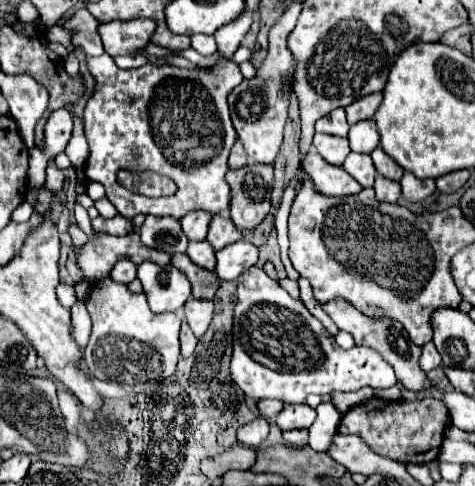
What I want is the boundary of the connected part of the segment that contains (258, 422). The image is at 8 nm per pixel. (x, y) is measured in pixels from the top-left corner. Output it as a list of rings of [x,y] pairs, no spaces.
[[[257,417],[237,429],[239,443],[247,447],[259,447],[267,439],[267,435],[269,435],[269,423],[263,417]]]

